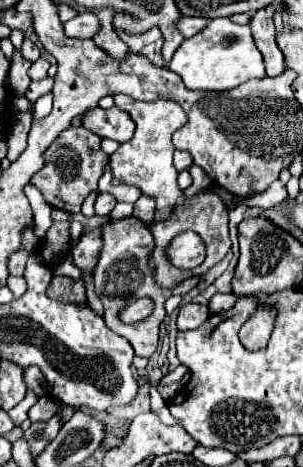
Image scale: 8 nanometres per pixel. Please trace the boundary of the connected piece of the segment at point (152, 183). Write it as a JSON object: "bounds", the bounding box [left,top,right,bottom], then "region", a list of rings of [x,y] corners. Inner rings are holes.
{"bounds":[110,93,232,287],"region":[[[116,93],[112,97],[114,97],[116,107],[130,113],[130,117],[136,123],[134,137],[128,143],[122,143],[118,147],[118,151],[110,157],[110,167],[112,167],[114,177],[122,179],[124,183],[140,187],[144,195],[150,195],[156,199],[156,217],[154,217],[154,223],[150,225],[154,239],[156,239],[156,233],[196,231],[206,245],[206,261],[202,265],[194,267],[192,271],[176,269],[174,265],[168,263],[168,257],[164,251],[154,249],[150,263],[152,263],[152,271],[156,271],[156,281],[164,287],[170,287],[182,279],[188,279],[192,273],[196,273],[196,275],[206,273],[231,249],[232,244],[228,237],[228,209],[222,203],[222,199],[214,193],[194,195],[192,199],[184,201],[184,193],[180,191],[180,187],[176,183],[176,169],[172,165],[172,153],[174,153],[172,133],[186,123],[188,117],[184,115],[184,109],[176,101],[170,101],[170,99],[136,101],[122,93]]]}

